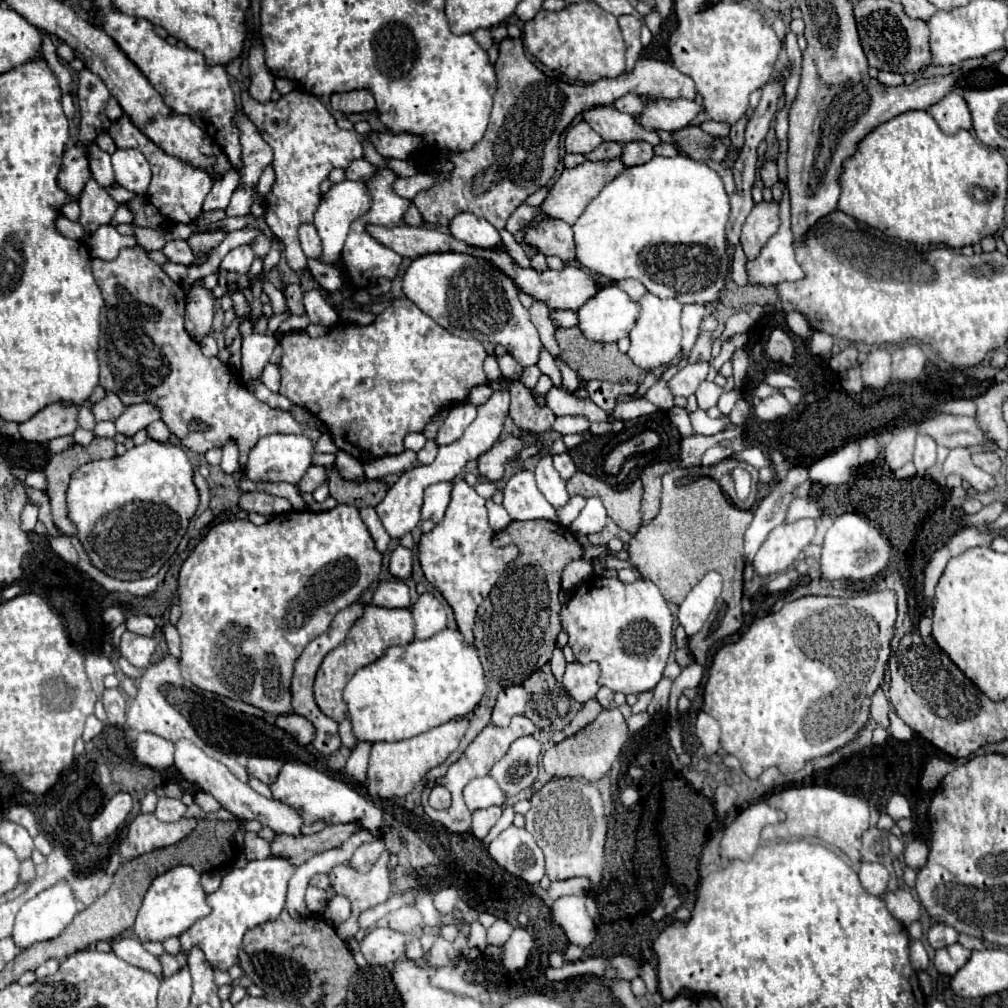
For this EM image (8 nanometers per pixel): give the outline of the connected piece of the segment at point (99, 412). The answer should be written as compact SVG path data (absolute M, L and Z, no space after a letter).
M106 392L106 396L92 404L92 414L96 418L96 422L102 422L102 420L116 420L122 412L124 412L124 404L120 402L120 398L114 394L114 392Z

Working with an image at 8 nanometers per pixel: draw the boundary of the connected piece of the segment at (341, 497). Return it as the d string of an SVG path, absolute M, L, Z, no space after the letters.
M330 470L330 496L338 504L354 504L358 510L366 506L378 506L386 494L386 484L376 480L364 480L364 482L346 482L338 476L338 470Z

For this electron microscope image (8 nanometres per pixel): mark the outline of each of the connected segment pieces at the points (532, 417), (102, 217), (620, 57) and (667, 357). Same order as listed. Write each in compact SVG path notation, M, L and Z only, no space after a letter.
M520 380L510 386L510 396L510 418L516 422L518 428L530 432L544 432L552 428L556 416L552 414L552 410L548 410L548 406L536 404L536 400L528 394L528 388Z
M90 180L86 184L78 204L80 204L78 224L82 224L82 228L88 234L94 234L100 226L110 224L110 220L112 220L112 216L114 216L114 212L118 208L118 204L94 180Z
M596 2L568 4L560 12L540 10L524 24L524 44L546 68L558 70L570 80L580 80L584 84L600 78L618 78L626 68L626 42L618 20Z
M644 294L640 298L642 312L636 320L636 326L630 330L630 350L628 356L638 364L640 368L652 368L664 362L670 362L680 352L680 340L682 340L682 328L680 328L680 316L684 304L676 298L658 298L654 294Z

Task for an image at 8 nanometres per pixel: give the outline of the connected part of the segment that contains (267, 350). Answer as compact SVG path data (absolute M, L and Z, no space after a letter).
M248 320L240 326L240 334L244 338L242 340L242 376L260 380L260 374L268 364L268 358L272 356L278 342L274 336L256 334Z

